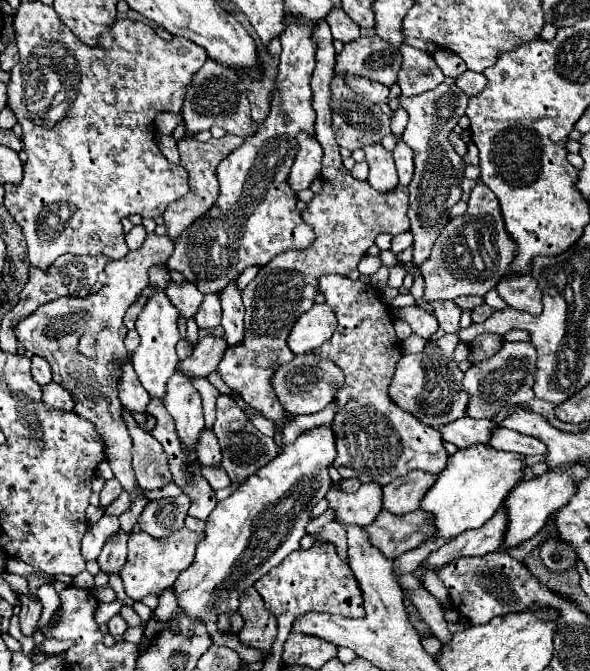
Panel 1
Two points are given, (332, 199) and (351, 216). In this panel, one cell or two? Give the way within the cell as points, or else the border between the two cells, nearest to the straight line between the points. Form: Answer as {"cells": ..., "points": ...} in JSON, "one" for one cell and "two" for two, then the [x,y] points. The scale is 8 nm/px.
{"cells":"one","points":[[344,211]]}

